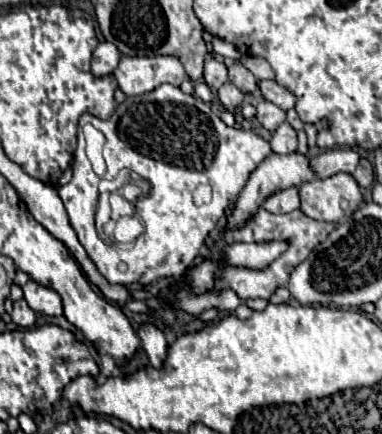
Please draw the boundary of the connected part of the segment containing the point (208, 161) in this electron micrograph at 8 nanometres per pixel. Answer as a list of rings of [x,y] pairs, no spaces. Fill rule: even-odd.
[[[163,84],[149,94],[125,98],[125,102],[121,102],[115,108],[115,112],[111,114],[111,118],[107,118],[107,120],[99,120],[97,116],[91,116],[91,114],[83,114],[79,118],[73,178],[67,186],[59,188],[59,196],[65,204],[65,210],[69,214],[69,222],[73,226],[79,242],[83,244],[89,258],[95,262],[97,270],[111,284],[133,284],[139,280],[143,284],[149,284],[155,278],[167,278],[167,276],[179,278],[189,268],[189,264],[197,258],[201,246],[205,244],[205,238],[209,236],[209,232],[225,216],[233,198],[237,198],[241,194],[241,190],[245,188],[249,174],[269,154],[271,154],[269,142],[263,140],[261,136],[257,136],[253,130],[245,132],[241,128],[239,130],[229,128],[217,114],[213,114],[213,110],[203,100],[189,96],[189,94],[183,94],[177,86]],[[87,122],[93,124],[97,130],[101,130],[103,136],[107,138],[107,142],[103,144],[103,150],[101,150],[103,164],[105,164],[103,176],[97,176],[93,172],[93,164],[87,158],[87,140],[83,134],[83,126]],[[126,170],[139,174],[141,178],[145,178],[151,184],[151,192],[147,195],[140,195],[137,204],[135,204],[135,210],[145,224],[145,232],[137,238],[137,242],[131,250],[121,250],[121,248],[105,244],[99,238],[95,226],[95,214],[99,198],[98,189],[101,186],[101,180],[115,182],[118,184],[118,189],[119,184],[121,187],[127,184]]]

